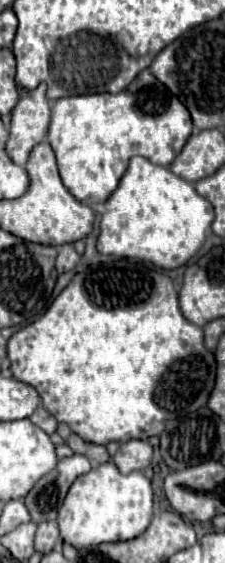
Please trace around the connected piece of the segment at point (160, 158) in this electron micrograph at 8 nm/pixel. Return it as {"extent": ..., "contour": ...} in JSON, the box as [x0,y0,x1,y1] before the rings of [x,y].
{"extent":[47,69,193,205],"contour":[[[145,69],[121,93],[115,93],[115,95],[97,93],[97,95],[77,95],[77,97],[57,99],[51,111],[47,141],[53,147],[53,153],[57,157],[57,167],[59,167],[63,185],[81,203],[95,205],[95,203],[103,203],[115,191],[121,175],[127,169],[127,161],[133,155],[145,157],[157,165],[167,167],[179,155],[191,131],[193,131],[193,125],[185,105],[173,93],[169,93],[169,89],[159,79],[155,79],[149,69]]]}

